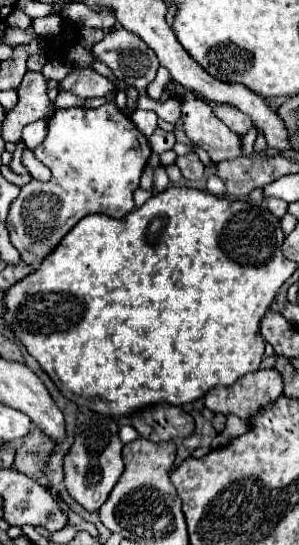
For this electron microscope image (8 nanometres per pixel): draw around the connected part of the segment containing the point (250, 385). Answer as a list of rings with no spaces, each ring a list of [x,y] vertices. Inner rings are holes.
[[[258,369],[240,377],[230,387],[214,387],[204,397],[204,405],[214,413],[256,417],[268,403],[282,395],[282,379],[276,369]]]

